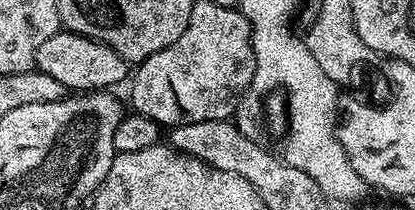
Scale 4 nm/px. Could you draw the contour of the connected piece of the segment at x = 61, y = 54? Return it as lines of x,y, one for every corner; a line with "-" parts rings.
67,30
56,32
54,38
46,38
46,42
38,46
36,67
76,94
112,90
115,89
115,84
120,84
123,80
125,83
130,76
130,65
122,58
122,54
110,50
110,46
102,42

